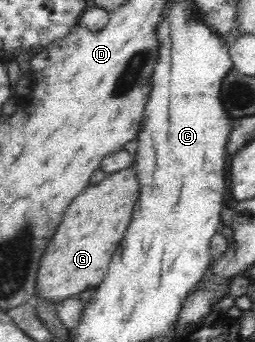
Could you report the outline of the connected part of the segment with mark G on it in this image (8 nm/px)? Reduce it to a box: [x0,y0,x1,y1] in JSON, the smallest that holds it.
[35,157,140,303]

